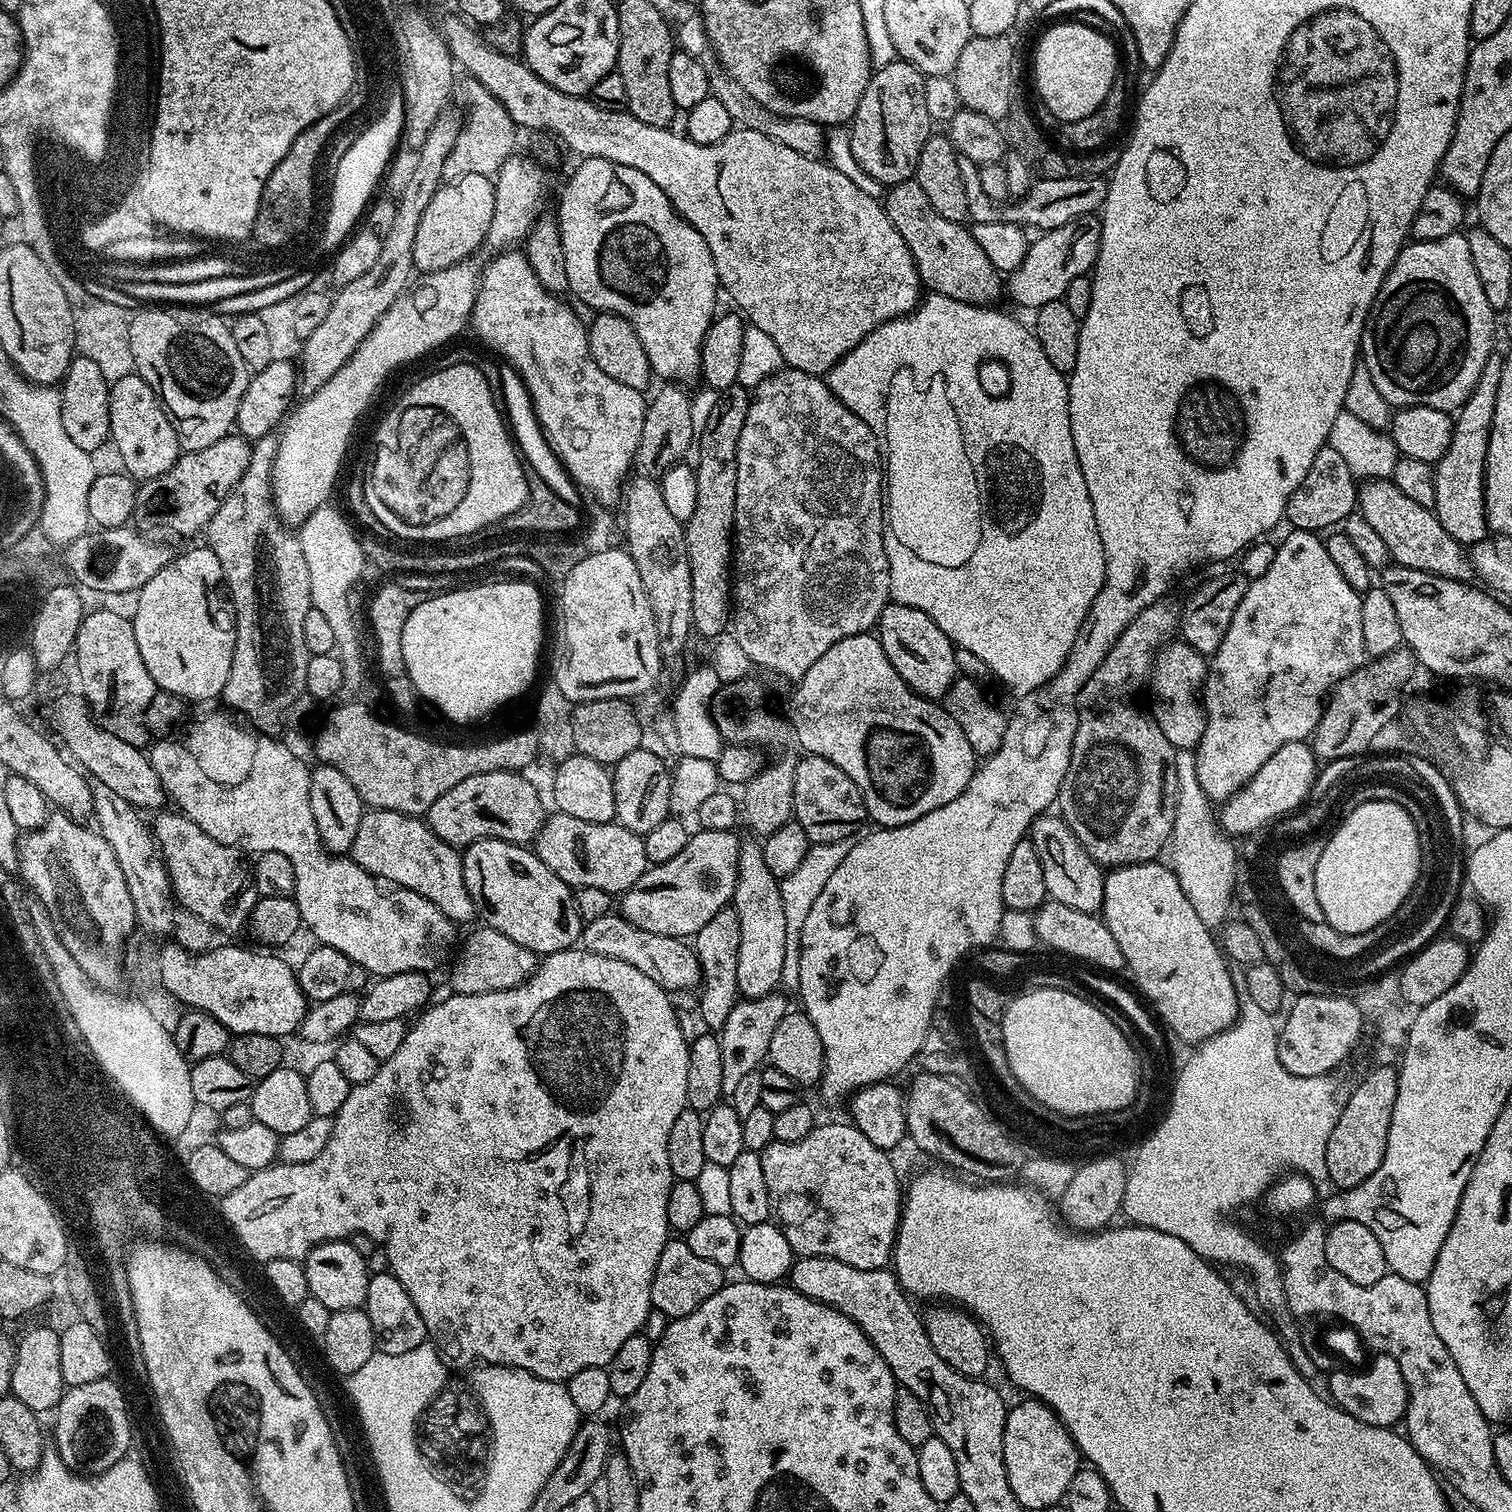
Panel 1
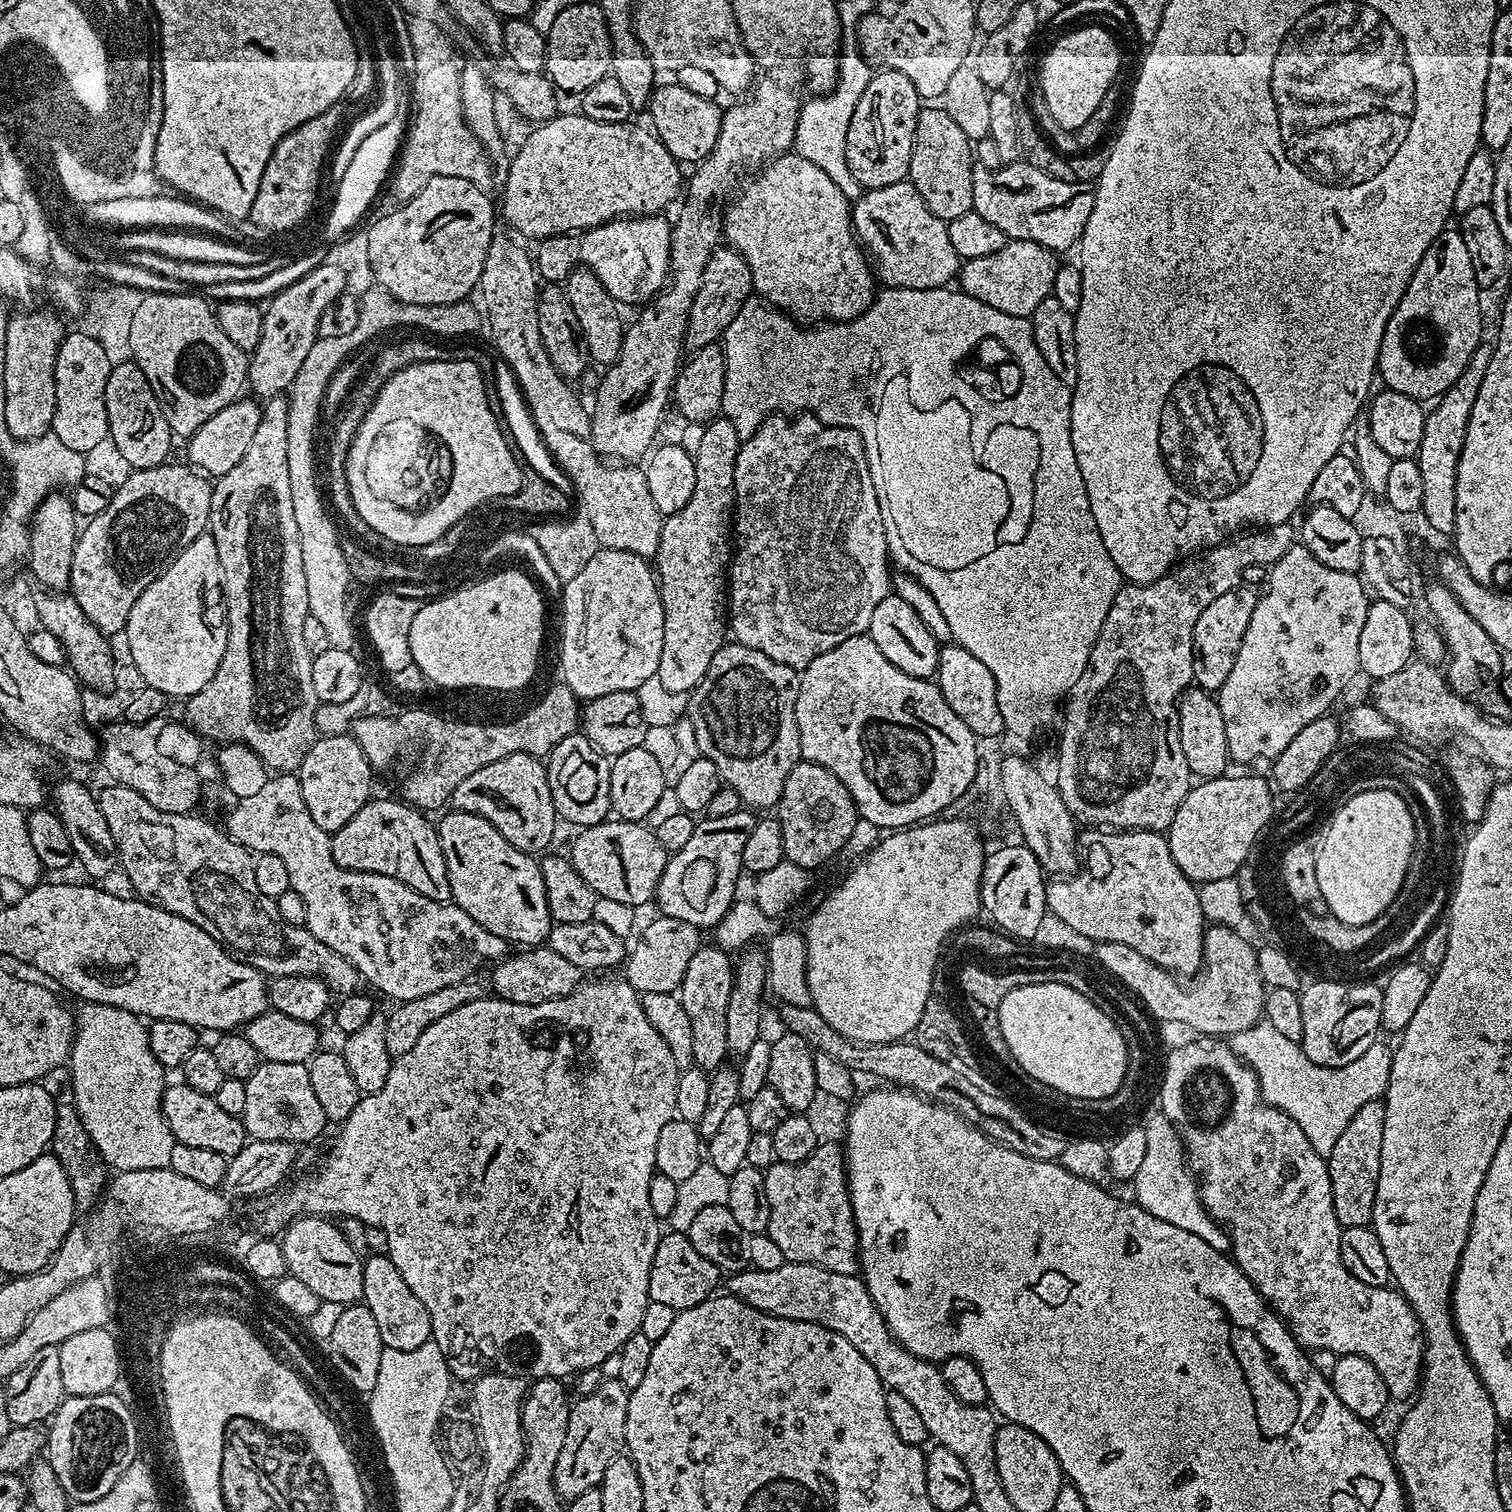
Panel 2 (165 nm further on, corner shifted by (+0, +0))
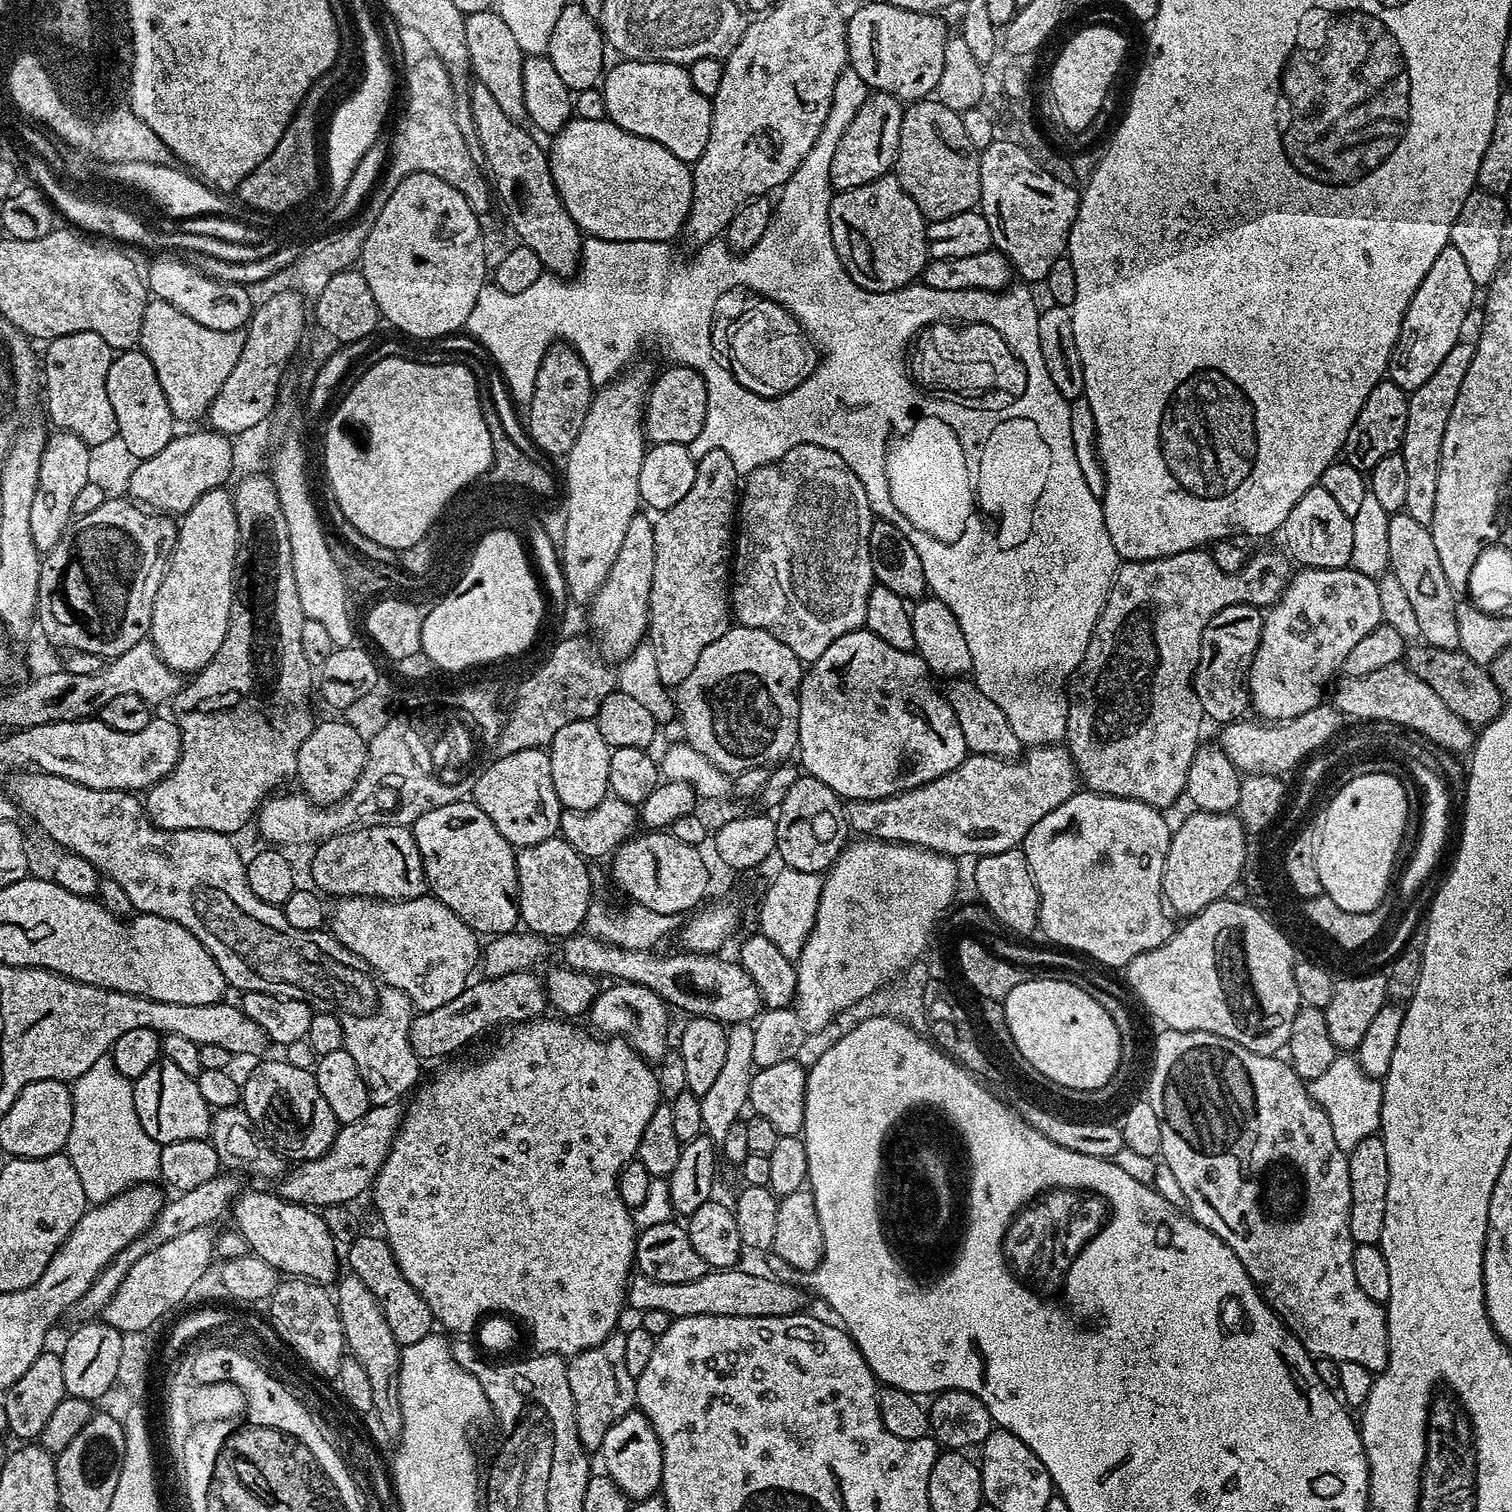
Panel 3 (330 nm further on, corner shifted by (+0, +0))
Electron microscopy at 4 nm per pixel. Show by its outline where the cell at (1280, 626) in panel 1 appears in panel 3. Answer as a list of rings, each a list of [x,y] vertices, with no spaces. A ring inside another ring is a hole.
[[[1351,566],[1347,568],[1306,568],[1301,567],[1299,571],[1293,575],[1292,579],[1288,581],[1284,592],[1281,594],[1280,599],[1275,604],[1267,609],[1264,617],[1264,625],[1262,626],[1262,638],[1258,642],[1258,650],[1254,654],[1254,662],[1248,671],[1248,679],[1246,687],[1248,689],[1248,699],[1250,701],[1251,711],[1261,721],[1264,722],[1283,722],[1286,720],[1293,720],[1295,716],[1306,714],[1306,710],[1317,708],[1319,704],[1325,699],[1324,687],[1335,678],[1336,672],[1338,673],[1343,669],[1346,662],[1346,654],[1350,654],[1350,649],[1355,646],[1359,640],[1366,638],[1366,634],[1370,634],[1370,630],[1374,630],[1381,624],[1380,615],[1382,614],[1382,606],[1378,602],[1378,586],[1376,580],[1371,576],[1364,573],[1356,572]]]

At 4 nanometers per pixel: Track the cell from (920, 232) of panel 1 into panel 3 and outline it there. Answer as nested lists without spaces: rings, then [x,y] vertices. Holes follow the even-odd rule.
[[[894,174],[866,182],[866,186],[836,192],[828,211],[828,225],[834,250],[858,287],[893,292],[923,277],[930,259],[926,221]]]

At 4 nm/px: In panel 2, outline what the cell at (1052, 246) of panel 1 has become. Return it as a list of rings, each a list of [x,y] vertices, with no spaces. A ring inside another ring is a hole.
[[[1008,240],[995,254],[963,261],[958,273],[958,288],[970,298],[978,298],[978,302],[1002,310],[1002,314],[1031,317],[1034,306],[1038,306],[1042,298],[1051,296],[1057,267],[1057,253],[1038,246],[1038,242]]]

